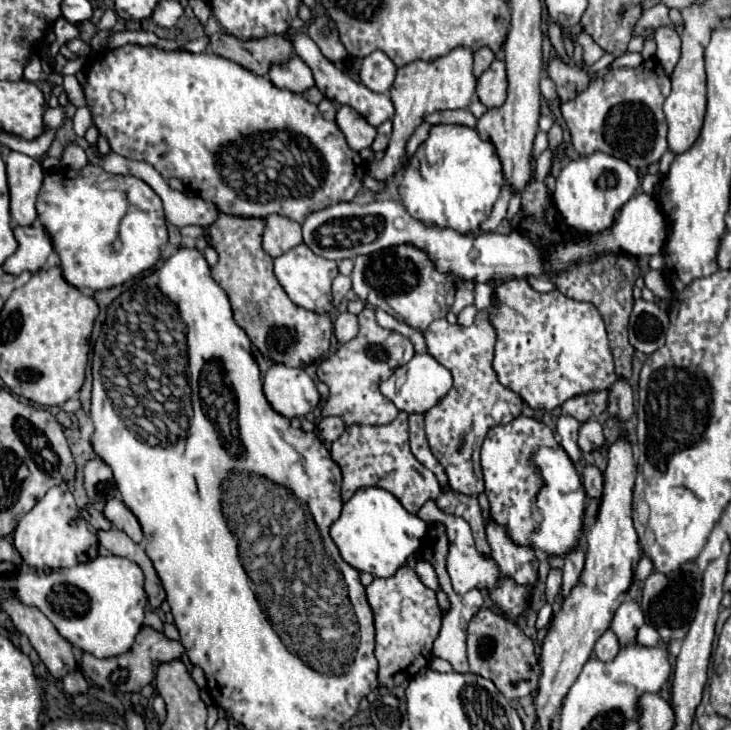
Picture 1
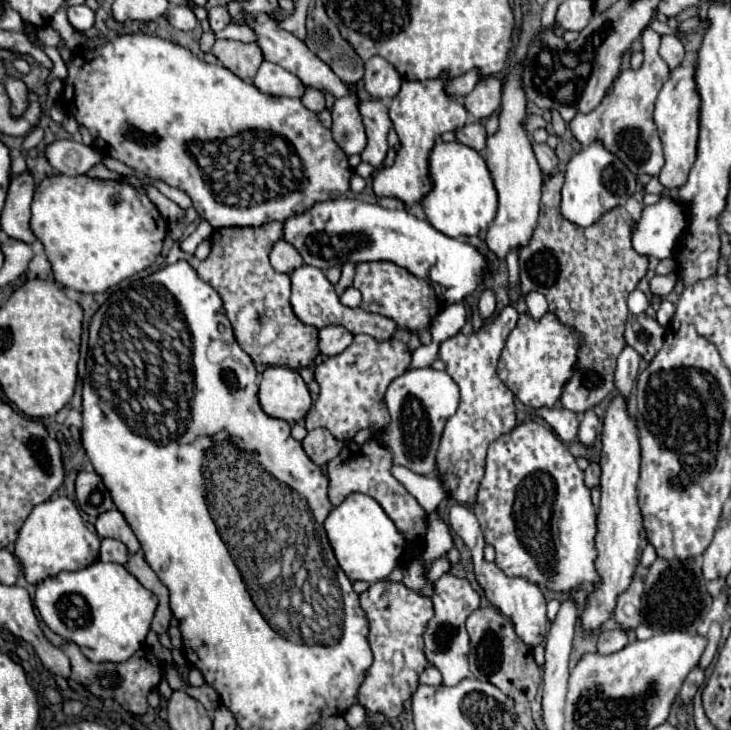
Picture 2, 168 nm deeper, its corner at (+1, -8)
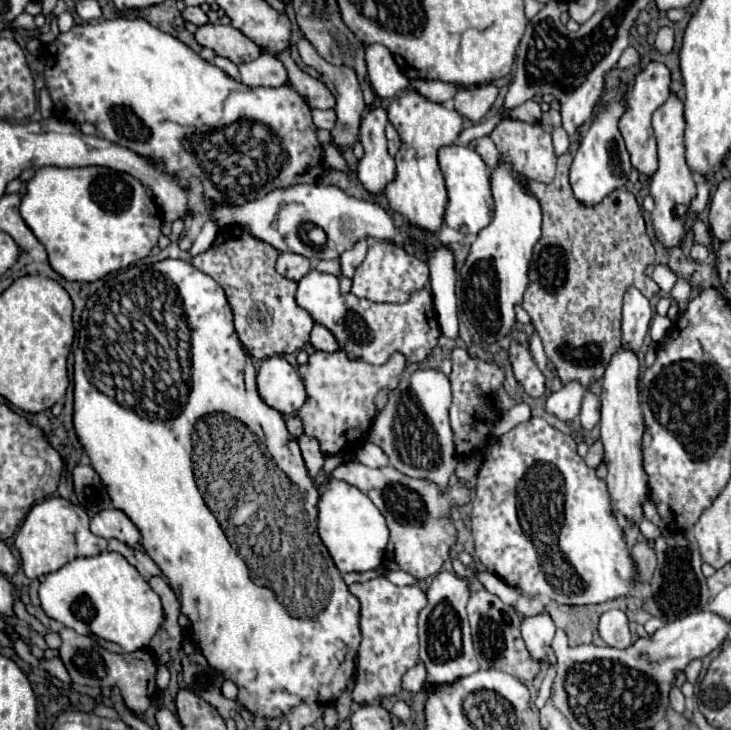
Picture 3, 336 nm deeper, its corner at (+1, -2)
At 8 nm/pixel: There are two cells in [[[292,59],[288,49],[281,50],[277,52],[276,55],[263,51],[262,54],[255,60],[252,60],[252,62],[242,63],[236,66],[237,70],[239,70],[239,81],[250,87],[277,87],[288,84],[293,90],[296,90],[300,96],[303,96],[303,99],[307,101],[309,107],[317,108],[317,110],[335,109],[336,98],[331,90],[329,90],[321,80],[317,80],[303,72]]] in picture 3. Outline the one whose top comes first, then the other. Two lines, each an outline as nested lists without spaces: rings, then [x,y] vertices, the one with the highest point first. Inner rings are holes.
[[[288,49],[277,52],[275,58],[282,62],[286,68],[289,79],[288,85],[296,90],[300,96],[303,96],[309,107],[317,108],[317,110],[335,109],[336,98],[331,90],[321,80],[303,72],[292,60]]]
[[[265,51],[252,62],[242,63],[236,68],[239,70],[239,81],[250,87],[285,86],[289,81],[282,62]]]

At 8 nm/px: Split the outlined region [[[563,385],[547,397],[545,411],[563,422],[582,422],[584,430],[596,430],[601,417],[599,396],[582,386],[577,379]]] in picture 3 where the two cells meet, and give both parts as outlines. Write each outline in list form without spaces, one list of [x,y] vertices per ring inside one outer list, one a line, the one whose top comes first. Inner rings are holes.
[[[574,379],[573,382],[563,384],[557,392],[551,393],[545,401],[545,411],[557,416],[563,422],[574,423],[578,420],[582,400],[587,388]]]
[[[587,392],[582,400],[581,410],[577,422],[582,422],[584,430],[596,430],[600,421],[600,399],[594,392]]]

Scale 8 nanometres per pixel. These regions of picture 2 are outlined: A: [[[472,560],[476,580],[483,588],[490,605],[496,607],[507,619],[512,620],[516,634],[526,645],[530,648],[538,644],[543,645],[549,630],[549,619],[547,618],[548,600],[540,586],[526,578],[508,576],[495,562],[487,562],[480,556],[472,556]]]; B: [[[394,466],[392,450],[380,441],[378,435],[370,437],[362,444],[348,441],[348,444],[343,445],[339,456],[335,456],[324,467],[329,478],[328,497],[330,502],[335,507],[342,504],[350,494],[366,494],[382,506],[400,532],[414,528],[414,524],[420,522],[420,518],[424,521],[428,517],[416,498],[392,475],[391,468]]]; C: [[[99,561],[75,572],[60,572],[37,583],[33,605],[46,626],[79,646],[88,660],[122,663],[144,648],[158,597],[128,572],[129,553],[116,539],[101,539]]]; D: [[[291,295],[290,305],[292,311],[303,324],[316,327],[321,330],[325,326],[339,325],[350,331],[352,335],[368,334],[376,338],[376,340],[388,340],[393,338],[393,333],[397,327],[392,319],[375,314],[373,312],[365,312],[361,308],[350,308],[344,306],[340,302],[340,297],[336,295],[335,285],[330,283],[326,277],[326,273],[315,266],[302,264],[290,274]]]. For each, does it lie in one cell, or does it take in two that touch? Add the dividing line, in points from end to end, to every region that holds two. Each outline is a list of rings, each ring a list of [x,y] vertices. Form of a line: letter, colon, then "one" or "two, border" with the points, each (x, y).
A: one
B: one
C: two, border (99, 561), (111, 561), (125, 566)
D: one

